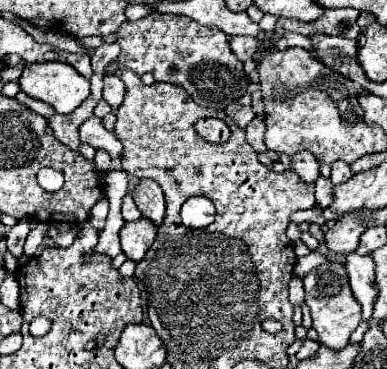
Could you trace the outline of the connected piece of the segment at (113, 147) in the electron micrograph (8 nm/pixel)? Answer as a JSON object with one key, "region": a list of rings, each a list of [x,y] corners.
{"region":[[[90,117],[80,125],[80,141],[92,145],[94,149],[104,149],[112,159],[122,155],[122,143],[116,139],[116,135],[108,129],[104,129],[102,119]]]}

